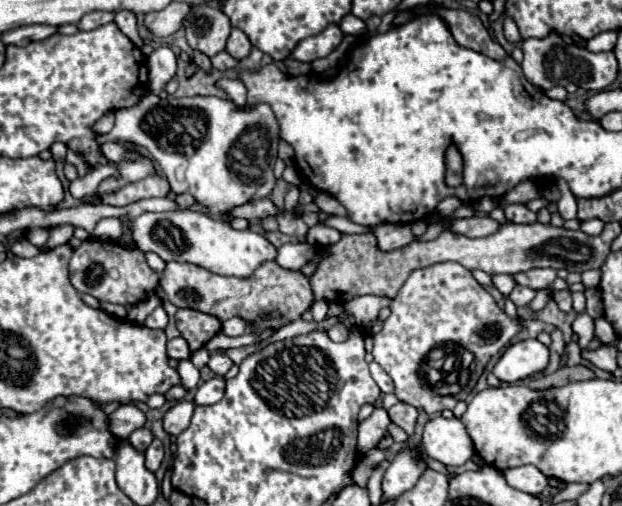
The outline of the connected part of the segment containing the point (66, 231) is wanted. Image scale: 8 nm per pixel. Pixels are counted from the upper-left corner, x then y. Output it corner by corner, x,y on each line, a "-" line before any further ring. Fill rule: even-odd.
70,224
58,226
58,228
50,230
50,238
48,238
48,242
46,242
42,248
44,248
44,250
48,250
48,248
62,246
62,244
66,244
66,242
72,238
72,234
74,234
74,228
72,228

